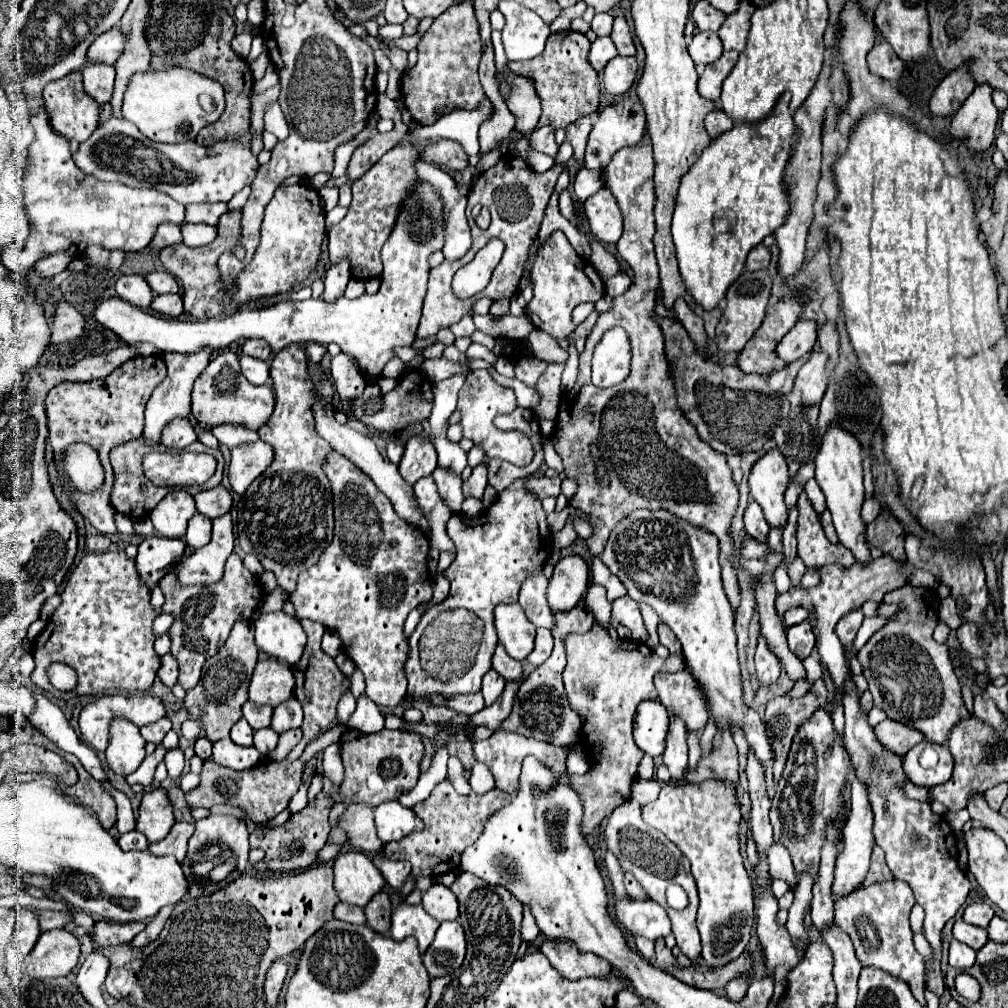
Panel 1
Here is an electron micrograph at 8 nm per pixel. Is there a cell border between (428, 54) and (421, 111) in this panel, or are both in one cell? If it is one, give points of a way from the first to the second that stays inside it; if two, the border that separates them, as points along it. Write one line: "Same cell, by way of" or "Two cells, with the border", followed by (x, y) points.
Same cell, by way of (429, 71), (416, 107)

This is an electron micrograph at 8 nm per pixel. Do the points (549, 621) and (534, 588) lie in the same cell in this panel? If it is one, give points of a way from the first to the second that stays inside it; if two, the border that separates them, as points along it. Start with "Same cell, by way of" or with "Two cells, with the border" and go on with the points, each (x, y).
Same cell, by way of (541, 605)

